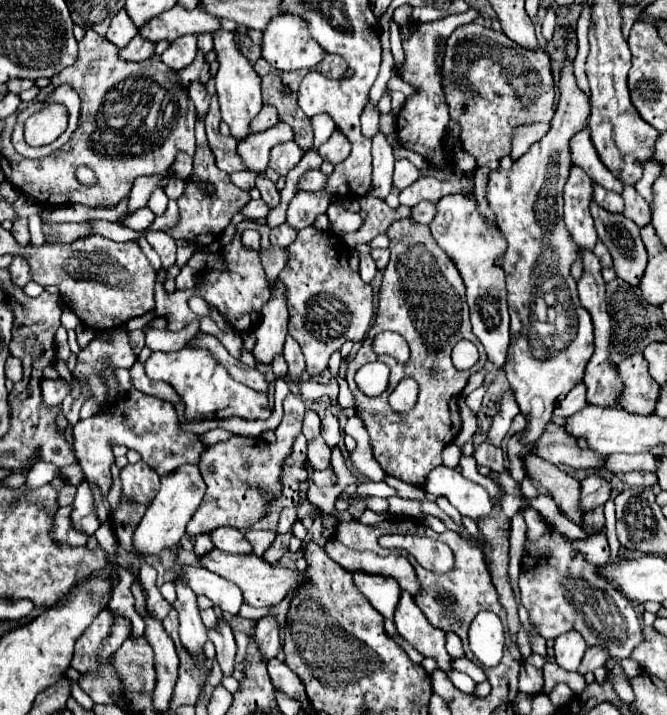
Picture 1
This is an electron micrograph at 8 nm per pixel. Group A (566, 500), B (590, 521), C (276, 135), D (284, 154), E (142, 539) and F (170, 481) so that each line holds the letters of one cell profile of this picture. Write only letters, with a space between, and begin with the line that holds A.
A
B
C
D
E F

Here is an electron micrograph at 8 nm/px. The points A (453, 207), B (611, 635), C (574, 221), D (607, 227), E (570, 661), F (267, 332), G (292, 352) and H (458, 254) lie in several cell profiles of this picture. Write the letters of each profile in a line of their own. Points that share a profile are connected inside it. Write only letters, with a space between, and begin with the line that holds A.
A H
B
C
D
E
F
G

